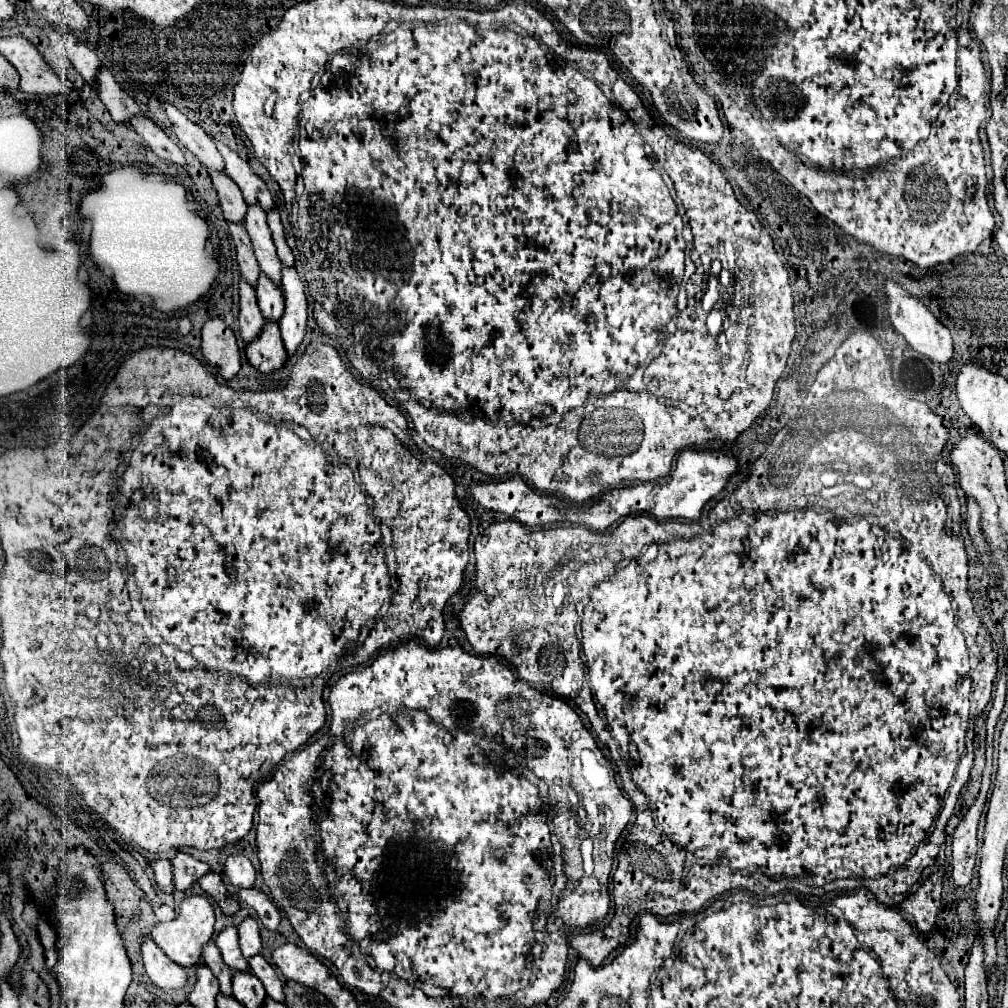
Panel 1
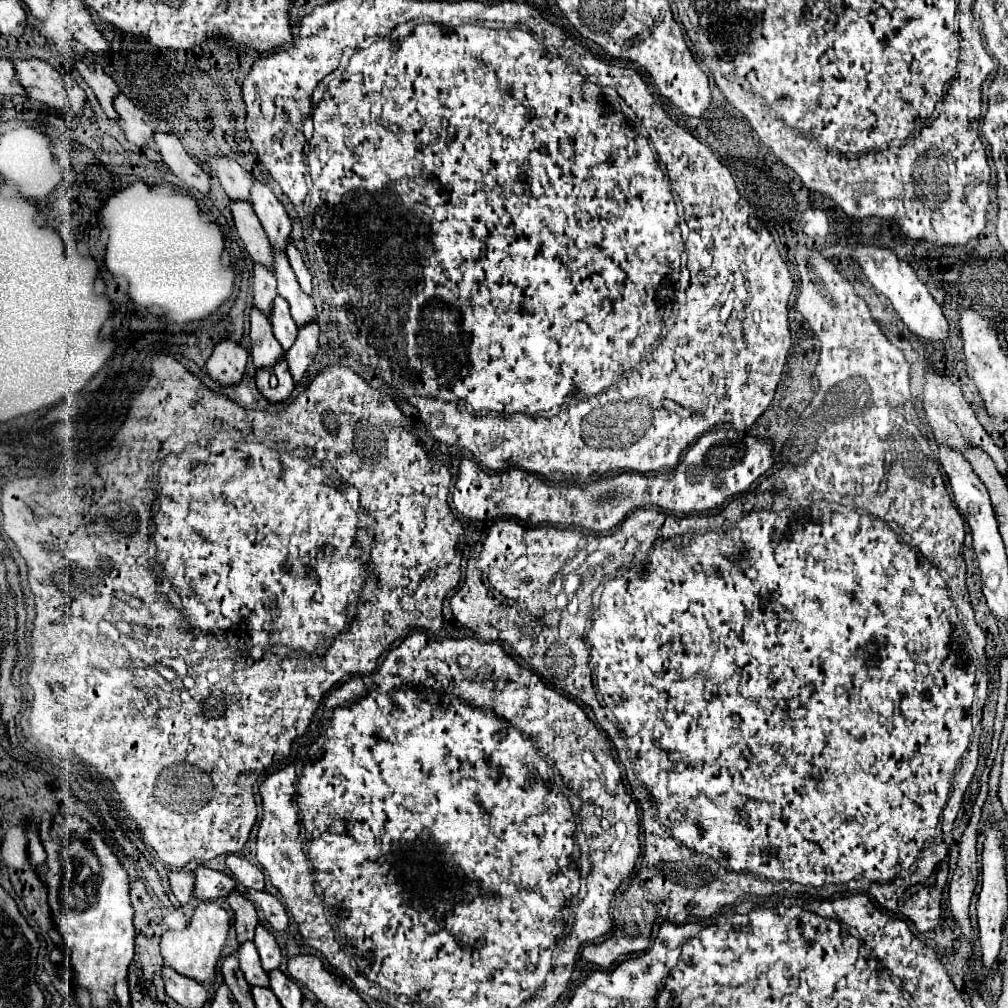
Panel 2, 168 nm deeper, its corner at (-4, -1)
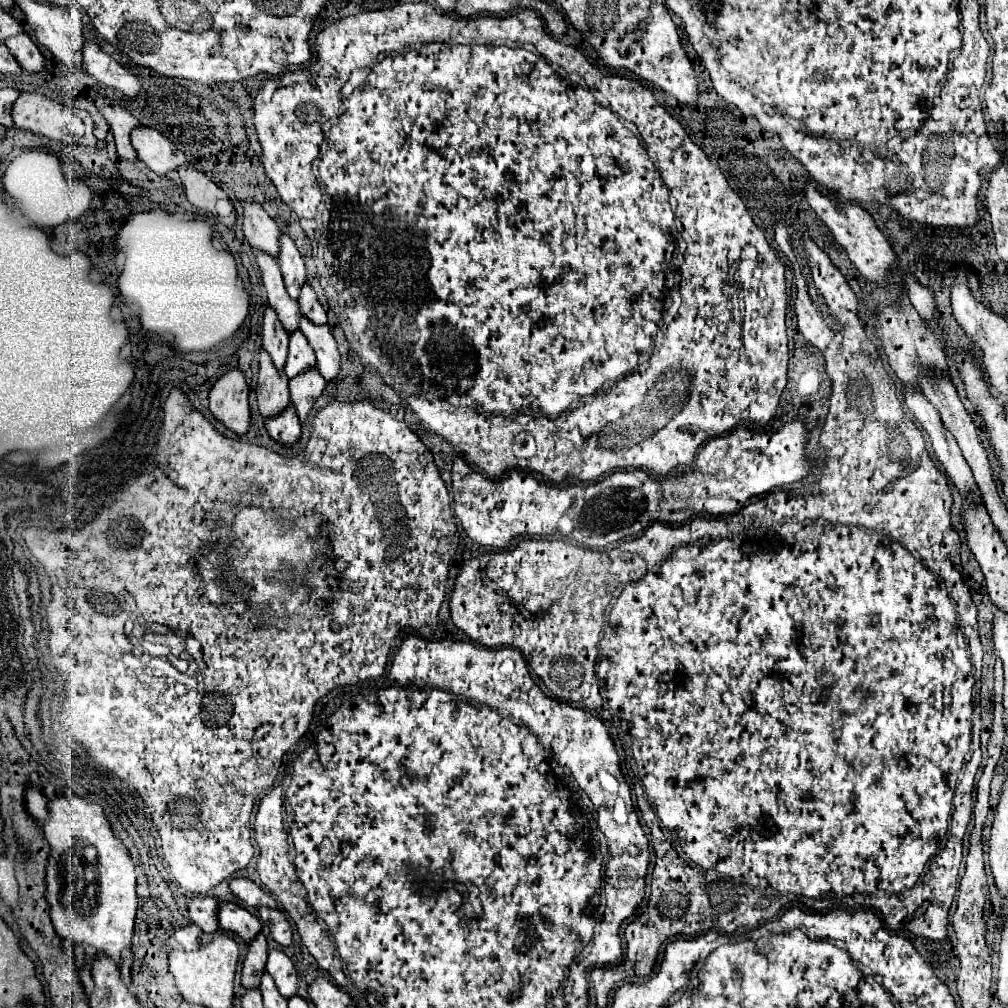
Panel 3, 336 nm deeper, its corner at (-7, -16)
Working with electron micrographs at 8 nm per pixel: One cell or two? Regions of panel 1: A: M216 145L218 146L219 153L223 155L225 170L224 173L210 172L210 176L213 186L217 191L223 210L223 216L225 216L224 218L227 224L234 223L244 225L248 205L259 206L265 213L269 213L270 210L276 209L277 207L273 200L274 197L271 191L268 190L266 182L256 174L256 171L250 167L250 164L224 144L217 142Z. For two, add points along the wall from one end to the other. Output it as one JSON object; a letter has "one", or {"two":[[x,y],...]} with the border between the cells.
{"A":{"two":[[224,172],[236,184],[242,193],[243,199],[248,204]]}}

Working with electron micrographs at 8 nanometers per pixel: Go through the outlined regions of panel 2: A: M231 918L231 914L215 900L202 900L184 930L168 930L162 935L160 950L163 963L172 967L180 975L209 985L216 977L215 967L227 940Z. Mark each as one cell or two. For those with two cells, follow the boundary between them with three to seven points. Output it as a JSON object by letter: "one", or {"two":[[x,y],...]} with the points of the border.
{"A":"one"}

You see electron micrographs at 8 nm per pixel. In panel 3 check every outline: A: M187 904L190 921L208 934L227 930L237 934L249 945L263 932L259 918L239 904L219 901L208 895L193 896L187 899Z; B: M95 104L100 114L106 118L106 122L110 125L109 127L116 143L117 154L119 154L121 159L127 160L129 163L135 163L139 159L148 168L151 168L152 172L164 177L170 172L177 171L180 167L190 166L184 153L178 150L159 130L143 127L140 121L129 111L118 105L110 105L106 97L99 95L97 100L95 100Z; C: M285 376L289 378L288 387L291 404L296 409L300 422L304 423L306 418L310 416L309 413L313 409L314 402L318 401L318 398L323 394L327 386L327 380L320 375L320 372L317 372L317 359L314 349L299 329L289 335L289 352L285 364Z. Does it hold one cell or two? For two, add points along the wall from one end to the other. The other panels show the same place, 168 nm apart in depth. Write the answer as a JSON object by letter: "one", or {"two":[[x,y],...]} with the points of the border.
{"A":{"two":[[219,901],[216,915],[221,931]]},"B":{"two":[[142,127],[138,127],[130,134],[131,143],[135,147],[139,158]]},"C":{"two":[[316,368],[308,368],[301,374],[289,379]]}}

